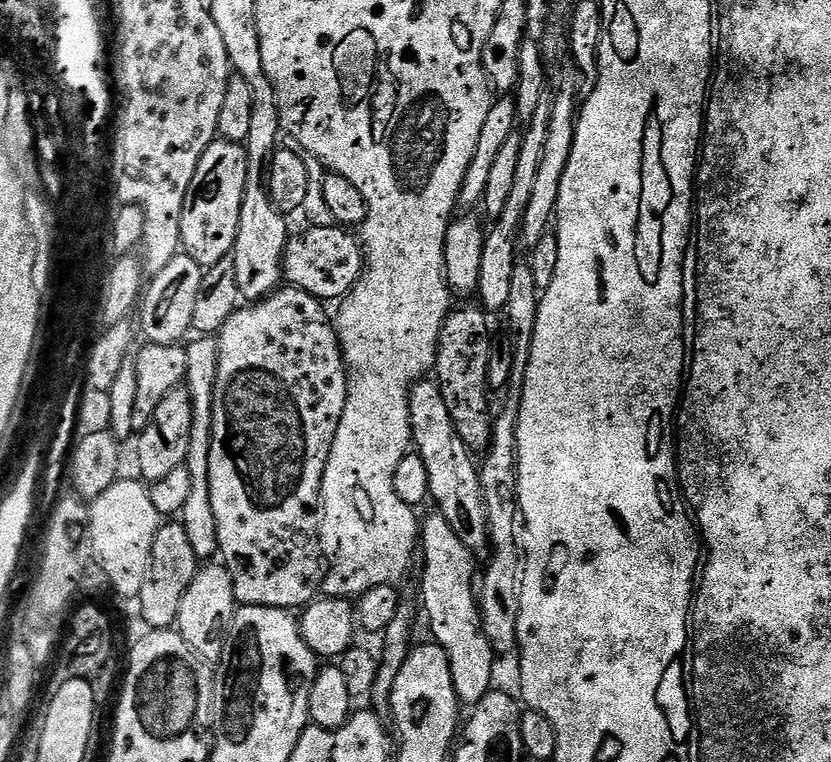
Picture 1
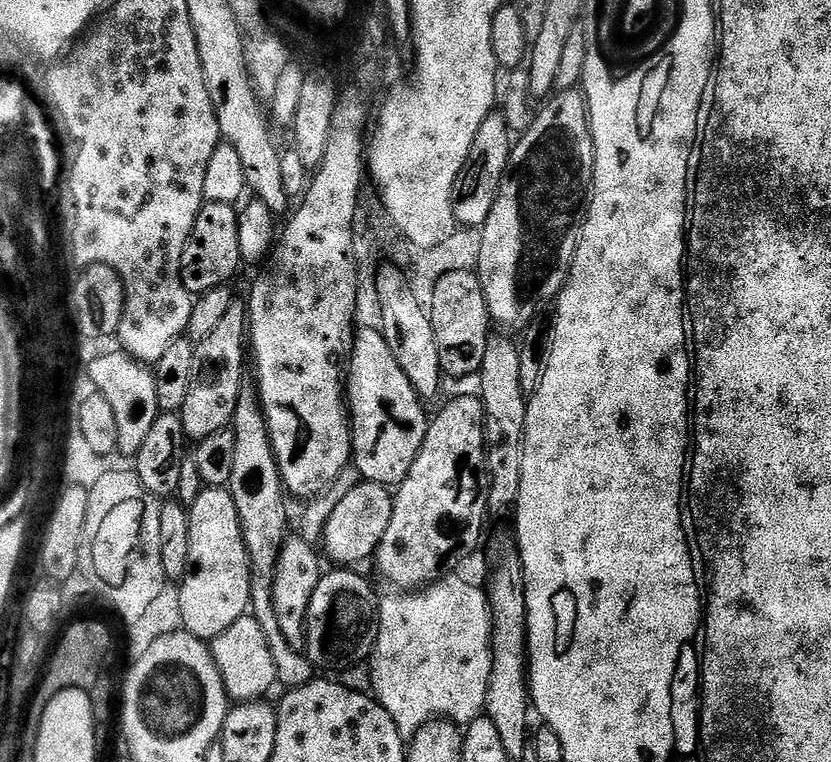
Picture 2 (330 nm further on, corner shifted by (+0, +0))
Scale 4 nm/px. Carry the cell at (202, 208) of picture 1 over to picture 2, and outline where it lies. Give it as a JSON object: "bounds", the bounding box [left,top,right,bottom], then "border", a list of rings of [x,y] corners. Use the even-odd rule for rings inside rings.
{"bounds":[182,202,242,294],"border":[[[214,202],[205,203],[204,209],[194,222],[194,230],[190,230],[190,238],[186,242],[186,250],[182,254],[182,282],[186,290],[193,294],[209,292],[215,288],[223,288],[228,279],[242,268],[238,246],[239,215],[231,204]]]}

